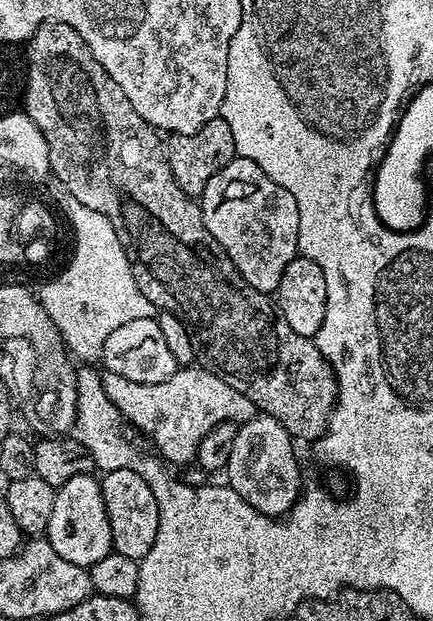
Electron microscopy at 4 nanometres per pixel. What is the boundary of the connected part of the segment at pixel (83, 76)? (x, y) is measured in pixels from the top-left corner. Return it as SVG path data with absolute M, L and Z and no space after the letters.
M41 23L40 28L27 38L27 49L26 63L31 68L31 82L28 87L28 110L24 114L30 117L30 121L34 121L34 125L38 125L42 137L46 137L46 145L50 149L51 174L56 175L57 181L61 183L59 186L63 190L69 191L79 203L86 205L86 209L94 209L94 213L102 213L102 217L106 217L110 221L110 225L114 225L114 233L118 233L118 241L122 241L122 249L130 261L134 281L138 281L138 289L142 289L142 293L146 293L146 301L150 301L160 311L169 311L172 315L179 315L182 325L186 325L186 329L192 335L193 343L196 344L199 366L222 377L226 381L226 385L238 389L238 393L242 393L254 403L257 412L274 417L274 421L278 421L282 425L282 429L286 429L292 434L293 440L315 441L323 437L324 432L328 429L332 411L336 408L336 374L332 372L331 362L325 359L312 339L302 337L302 333L294 333L294 329L290 329L290 325L286 325L286 317L282 317L273 296L254 289L254 285L246 282L238 273L234 261L230 261L230 257L222 249L222 245L218 245L218 241L214 241L210 229L206 229L206 221L202 217L199 202L193 201L186 193L182 193L182 189L178 189L178 181L174 181L174 173L170 173L166 143L161 132L150 126L142 117L138 117L134 105L130 105L130 97L126 97L126 93L122 93L122 89L118 89L118 81L114 81L114 77L110 77L106 73L106 69L102 69L102 65L96 60L94 53L90 53L86 41L82 41L80 34L74 29L70 29L70 25L50 27L47 23Z

